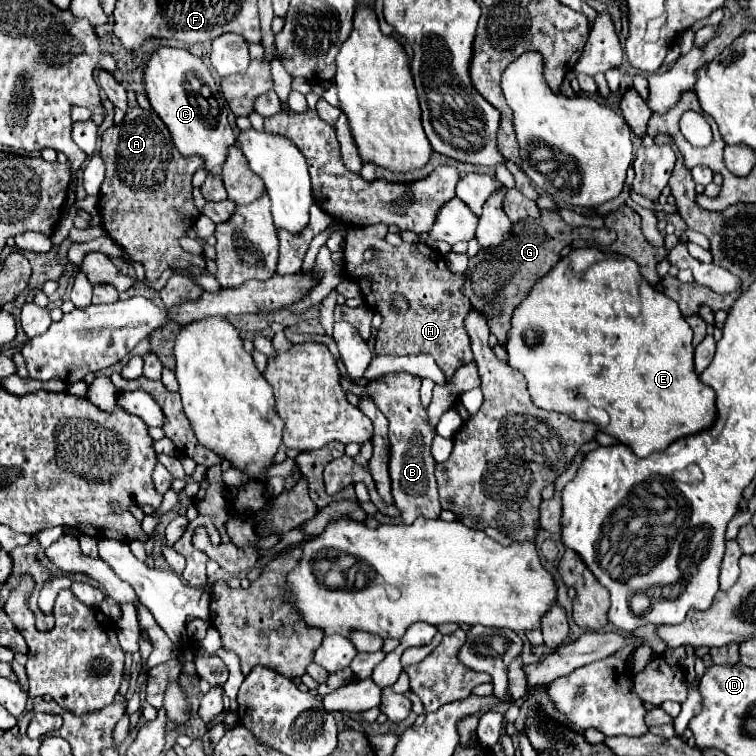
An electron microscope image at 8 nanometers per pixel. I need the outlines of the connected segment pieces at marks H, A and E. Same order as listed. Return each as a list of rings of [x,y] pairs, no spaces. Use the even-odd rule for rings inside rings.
[[[368,225],[360,229],[350,227],[348,235],[344,237],[344,273],[360,285],[366,305],[384,317],[376,335],[374,351],[376,355],[432,355],[436,365],[444,371],[448,385],[454,377],[454,371],[474,359],[470,337],[464,329],[464,317],[470,309],[470,301],[462,293],[466,277],[450,273],[446,259],[432,247],[424,243],[402,243],[394,247],[384,241],[384,235],[384,225]],[[366,249],[376,253],[370,263],[362,257]],[[394,293],[406,297],[406,313],[396,313],[392,307]]]
[[[130,109],[124,115],[124,121],[120,125],[114,125],[102,133],[102,143],[100,143],[100,157],[106,165],[106,177],[100,189],[100,213],[104,221],[106,233],[122,247],[130,251],[130,255],[140,261],[146,269],[146,277],[150,281],[156,281],[166,269],[170,267],[200,267],[204,269],[206,263],[200,255],[186,253],[180,245],[178,239],[186,235],[186,231],[194,225],[198,219],[198,211],[192,201],[192,175],[198,167],[202,167],[200,157],[182,157],[178,149],[172,145],[172,137],[168,129],[164,127],[162,119],[150,109]]]
[[[584,247],[584,249],[576,249],[572,251],[568,257],[564,257],[542,281],[538,281],[530,295],[514,309],[512,313],[512,329],[508,335],[508,343],[506,343],[506,351],[508,351],[508,363],[518,369],[526,381],[528,381],[528,391],[530,397],[534,401],[534,405],[538,405],[540,409],[546,411],[556,411],[562,415],[568,415],[572,419],[578,421],[590,421],[588,417],[588,407],[602,407],[608,415],[610,415],[610,423],[604,429],[604,433],[608,433],[610,437],[618,439],[618,443],[628,445],[634,453],[638,453],[640,457],[648,457],[654,451],[662,451],[666,449],[672,441],[680,439],[680,437],[688,437],[688,435],[696,435],[702,429],[710,429],[710,425],[716,421],[716,393],[712,393],[712,389],[708,389],[708,385],[704,385],[700,381],[700,377],[694,371],[694,347],[692,347],[692,329],[686,323],[680,307],[676,301],[672,301],[670,297],[662,297],[664,293],[658,293],[648,281],[644,281],[644,277],[640,277],[638,265],[636,261],[622,257],[622,255],[606,255],[594,247]],[[536,331],[542,333],[542,337],[536,337]]]

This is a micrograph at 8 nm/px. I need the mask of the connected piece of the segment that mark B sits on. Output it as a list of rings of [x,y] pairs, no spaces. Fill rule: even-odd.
[[[390,373],[382,375],[378,381],[368,383],[368,391],[376,403],[376,407],[390,421],[390,479],[392,479],[392,497],[394,505],[402,515],[402,523],[410,525],[418,517],[438,519],[440,503],[434,481],[434,465],[436,461],[430,455],[430,445],[434,437],[434,429],[430,429],[426,419],[426,409],[420,405],[420,379],[408,373]]]

